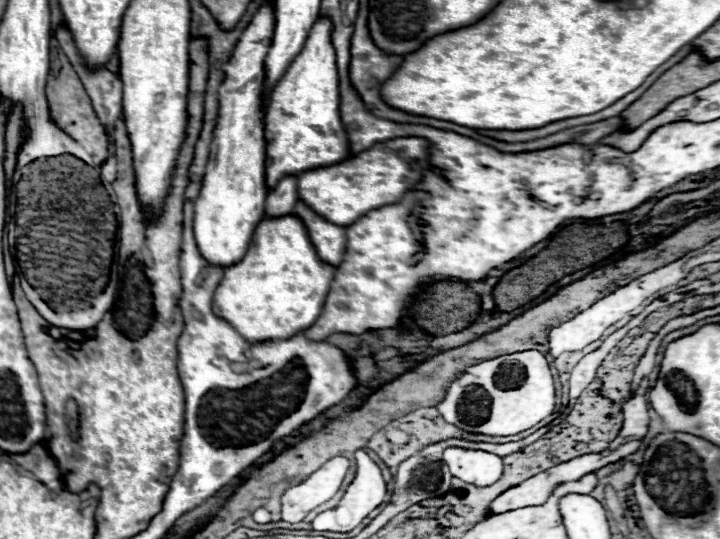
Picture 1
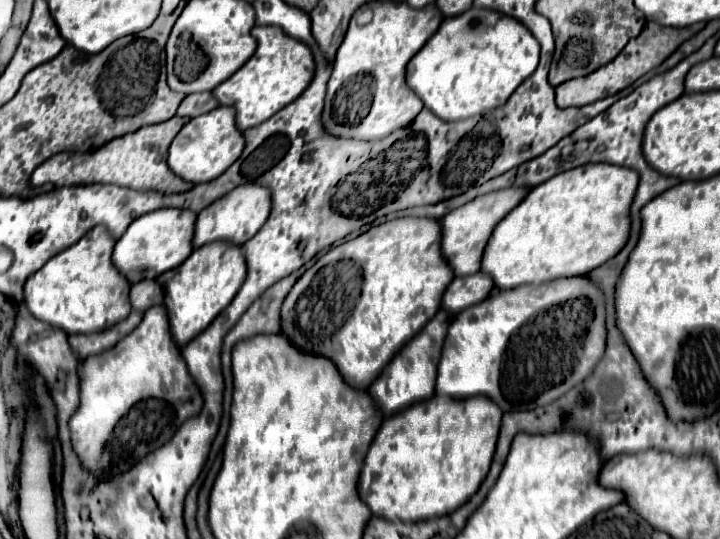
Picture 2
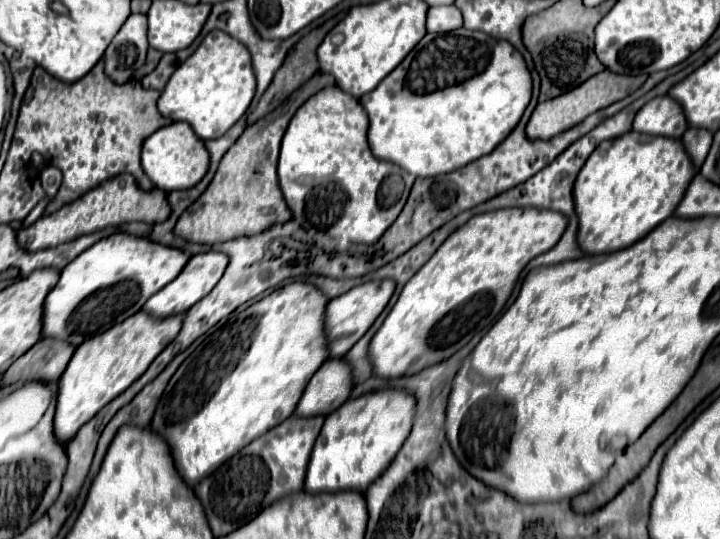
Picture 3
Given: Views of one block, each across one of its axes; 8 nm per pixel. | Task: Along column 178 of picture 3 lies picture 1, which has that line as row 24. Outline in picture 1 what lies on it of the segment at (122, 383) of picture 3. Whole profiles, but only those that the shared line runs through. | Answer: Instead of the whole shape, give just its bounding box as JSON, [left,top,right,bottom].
[264,18,348,190]

